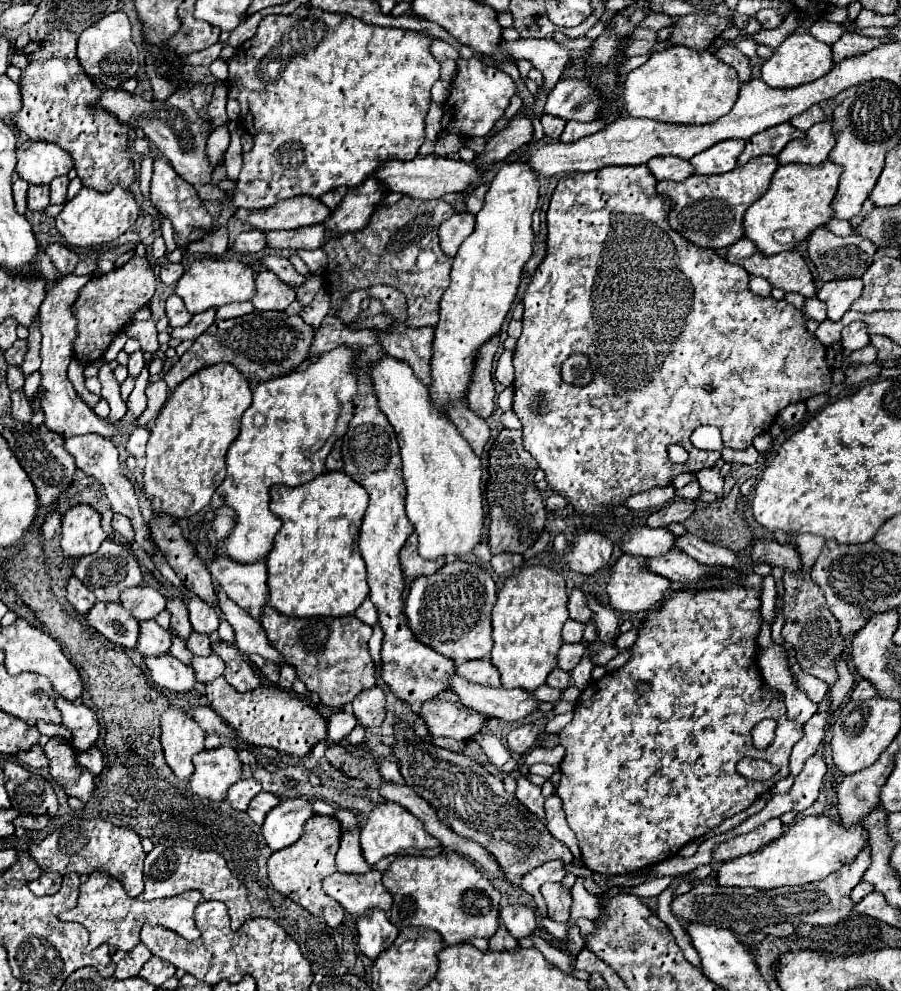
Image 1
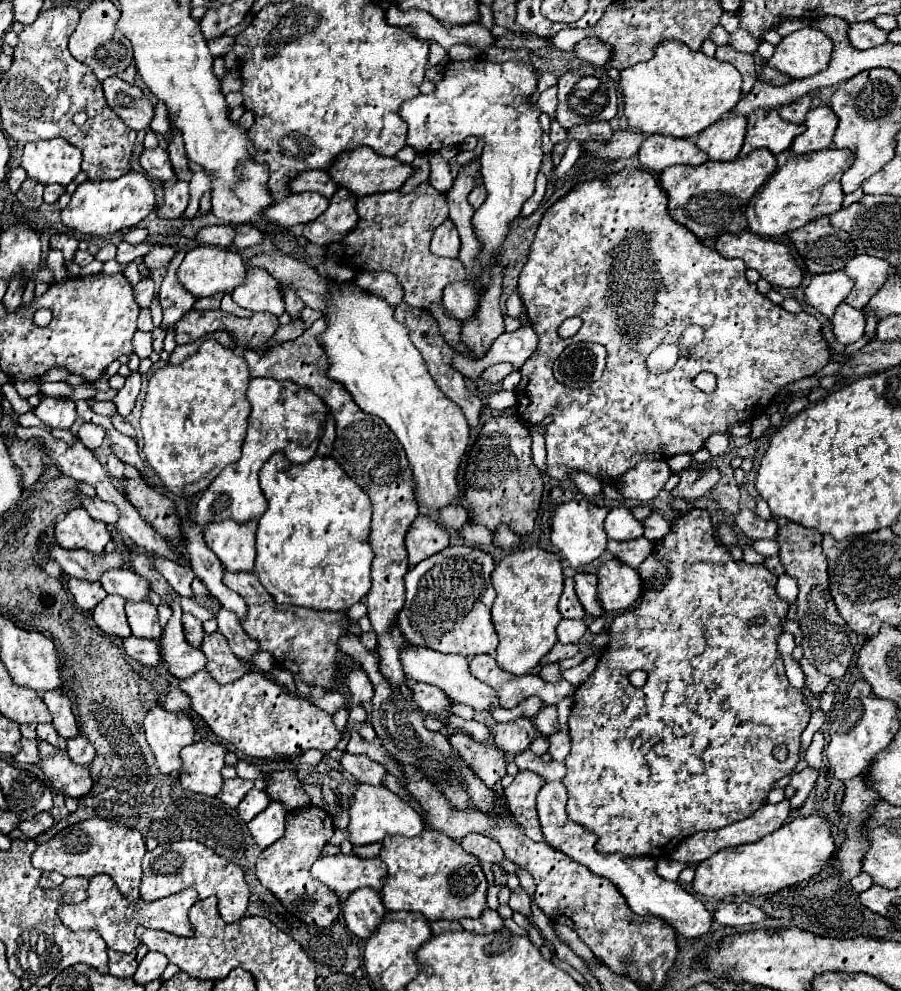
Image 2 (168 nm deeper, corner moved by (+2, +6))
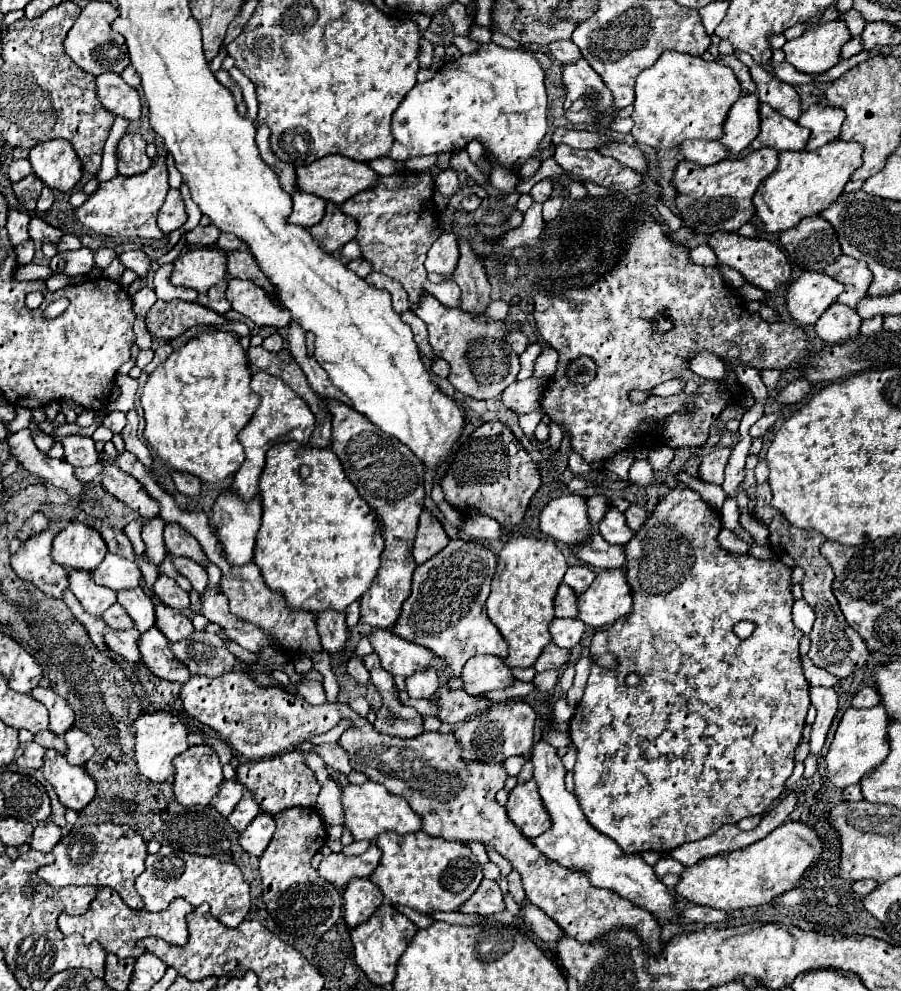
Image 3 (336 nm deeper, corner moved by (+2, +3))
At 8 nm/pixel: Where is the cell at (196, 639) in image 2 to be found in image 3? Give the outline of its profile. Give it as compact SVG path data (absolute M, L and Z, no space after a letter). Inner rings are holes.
M146 591L154 603L156 603L156 627L170 639L170 641L182 641L182 639L188 639L188 635L194 633L194 625L190 619L186 619L184 615L180 615L178 611L166 607L164 603L160 603L154 593Z

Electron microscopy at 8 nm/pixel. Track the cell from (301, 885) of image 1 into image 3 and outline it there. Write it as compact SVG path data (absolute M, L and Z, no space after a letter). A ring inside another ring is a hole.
M292 807L288 811L282 811L280 815L274 815L274 821L276 821L278 829L276 829L270 845L266 847L266 851L260 857L260 877L262 877L262 891L264 891L262 899L268 907L268 913L272 915L276 925L286 933L292 933L298 937L324 935L328 929L332 929L336 925L336 921L340 919L340 913L342 913L342 897L340 897L338 889L332 887L332 883L324 883L324 879L320 879L320 875L318 875L318 871L312 869L312 865L310 865L310 859L322 849L322 845L328 839L326 823L312 807Z

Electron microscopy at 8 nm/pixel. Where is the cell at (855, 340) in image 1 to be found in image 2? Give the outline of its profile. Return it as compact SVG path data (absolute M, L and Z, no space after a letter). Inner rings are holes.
M840 304L830 320L832 324L832 332L836 336L836 340L840 344L852 344L856 342L862 334L864 334L864 312L848 306L848 304Z

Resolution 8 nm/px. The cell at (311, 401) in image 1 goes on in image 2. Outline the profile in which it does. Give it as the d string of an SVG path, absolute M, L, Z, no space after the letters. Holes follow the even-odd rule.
M252 378L246 398L252 404L252 414L248 418L248 434L242 446L242 458L236 464L228 464L202 492L196 504L198 512L194 516L194 522L200 528L204 528L208 520L232 518L236 522L246 522L264 514L266 508L262 490L258 486L258 472L274 452L284 452L292 464L304 464L316 456L328 408L318 396L314 396L314 392L294 382Z

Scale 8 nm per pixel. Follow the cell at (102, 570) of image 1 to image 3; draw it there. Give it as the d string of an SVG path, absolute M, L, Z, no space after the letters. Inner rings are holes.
M36 513L36 515L32 515L32 517L28 519L28 523L24 523L24 527L22 527L20 533L18 533L18 539L20 539L20 541L26 541L26 539L42 533L46 527L48 527L48 519L46 519L42 513Z

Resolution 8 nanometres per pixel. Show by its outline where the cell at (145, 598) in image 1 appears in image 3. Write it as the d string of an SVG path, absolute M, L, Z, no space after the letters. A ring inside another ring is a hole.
M106 555L104 561L94 569L94 581L102 587L124 591L140 587L142 573L134 561L120 559L118 555Z

